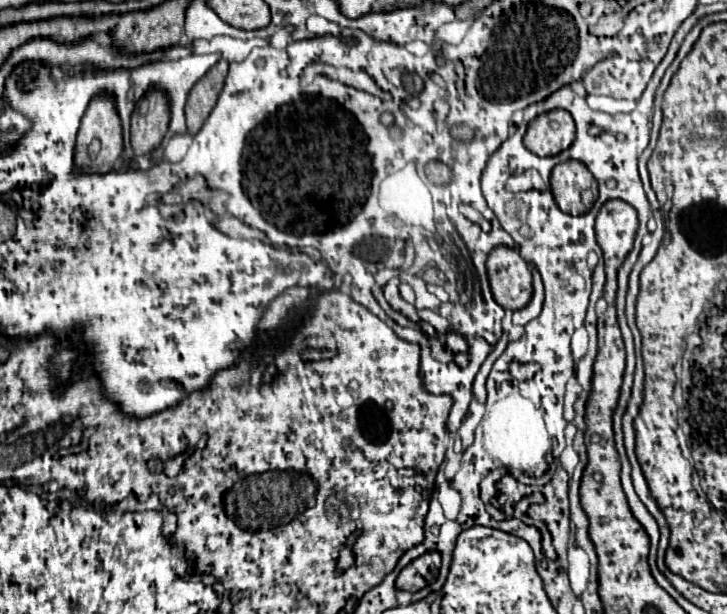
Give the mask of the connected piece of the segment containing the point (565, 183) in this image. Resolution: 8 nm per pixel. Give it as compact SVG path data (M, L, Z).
M569 160L553 168L551 192L561 212L571 216L581 216L587 212L587 208L581 202L581 188L589 188L593 190L593 194L597 194L597 182L593 174L585 168L585 164Z

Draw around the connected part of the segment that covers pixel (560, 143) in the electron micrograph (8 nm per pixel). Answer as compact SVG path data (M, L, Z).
M553 110L537 116L523 138L525 148L537 156L557 156L575 140L575 124L569 112Z

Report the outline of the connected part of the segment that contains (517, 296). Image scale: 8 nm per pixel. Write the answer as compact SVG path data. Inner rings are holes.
M497 246L487 258L487 274L499 306L519 310L531 300L531 272L517 250Z

